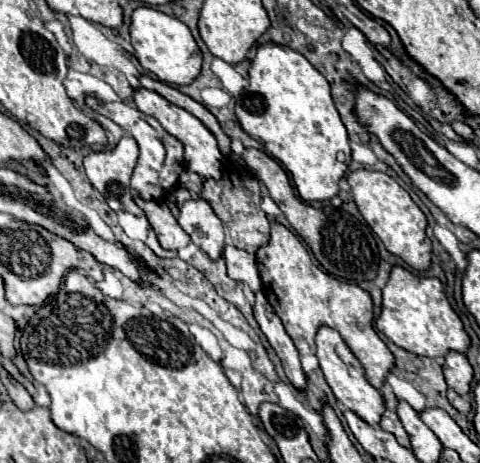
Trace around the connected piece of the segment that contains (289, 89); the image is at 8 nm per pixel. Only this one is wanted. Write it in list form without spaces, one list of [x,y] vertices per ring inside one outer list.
[[[262,43],[248,69],[250,85],[236,97],[236,117],[240,127],[256,139],[292,175],[302,201],[326,201],[338,193],[338,181],[348,163],[338,163],[338,151],[350,157],[348,133],[330,97],[328,81],[310,61],[276,43]]]

